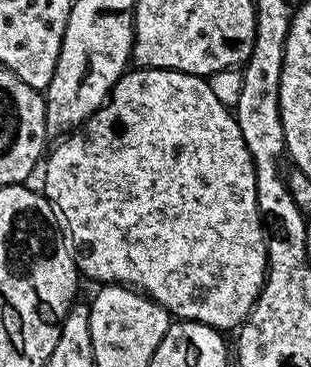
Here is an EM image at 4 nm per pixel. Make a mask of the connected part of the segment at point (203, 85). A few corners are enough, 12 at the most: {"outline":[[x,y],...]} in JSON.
{"outline":[[132,68],[45,159],[81,277],[239,329],[257,176],[209,79]]}

